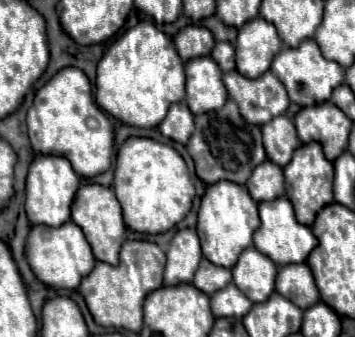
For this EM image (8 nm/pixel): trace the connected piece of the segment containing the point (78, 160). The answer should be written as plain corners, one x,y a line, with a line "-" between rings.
62,68
34,96
34,104
26,116
28,136
34,152
64,154
72,162
78,176
92,178
112,164
114,132
110,120
96,106
88,76
80,68

